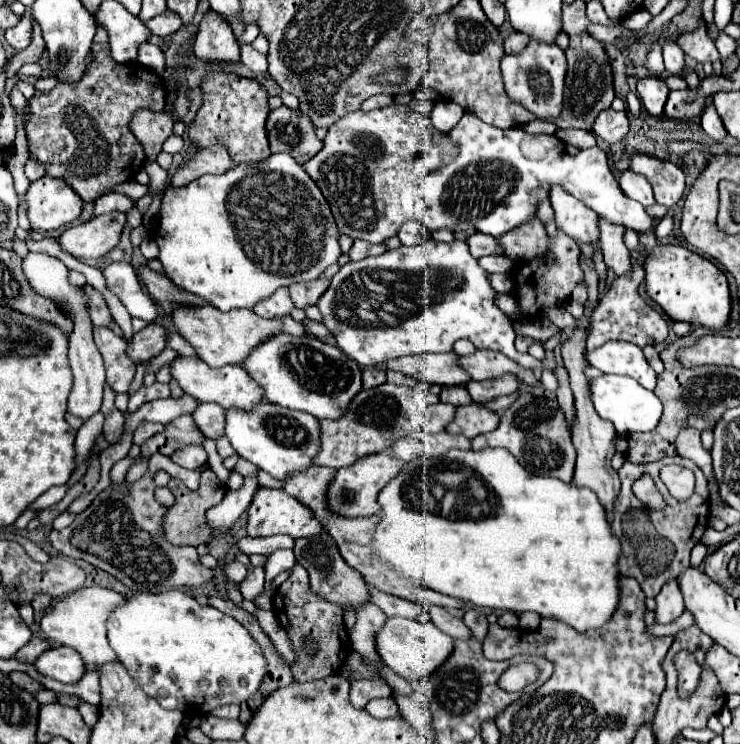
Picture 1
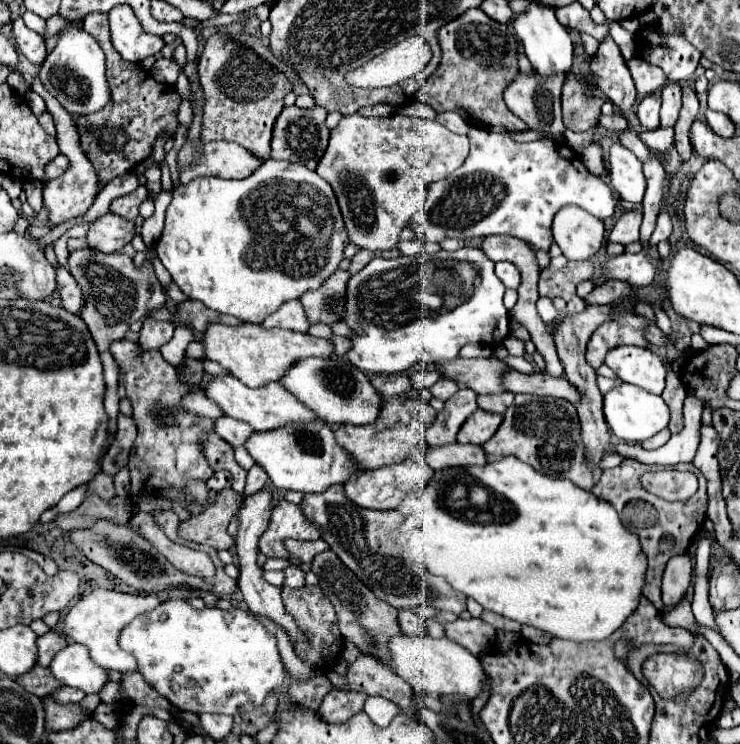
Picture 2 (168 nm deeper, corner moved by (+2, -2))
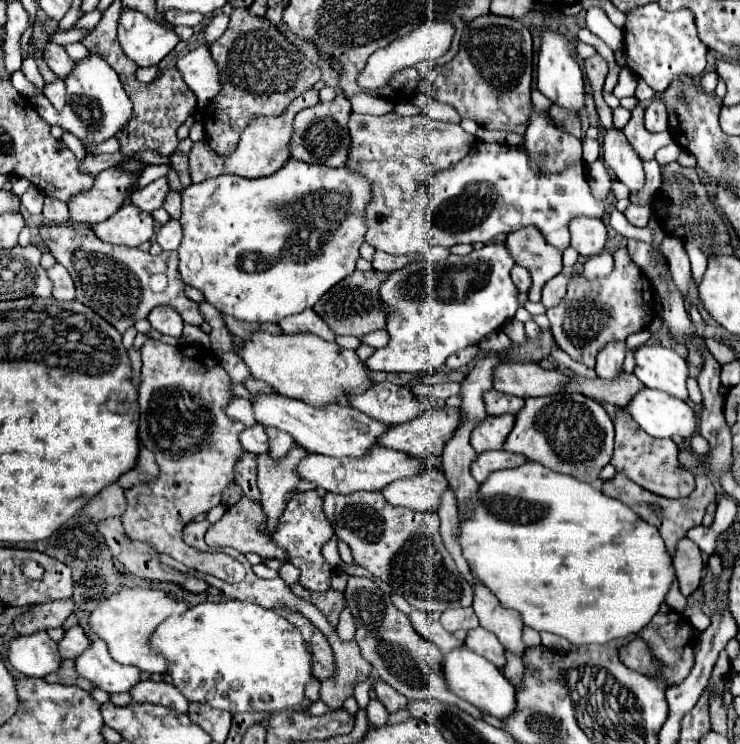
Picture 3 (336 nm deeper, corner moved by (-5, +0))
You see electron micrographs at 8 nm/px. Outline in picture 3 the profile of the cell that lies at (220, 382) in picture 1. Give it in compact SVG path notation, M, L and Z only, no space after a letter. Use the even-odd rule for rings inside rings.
M254 394L254 402L252 402L254 414L258 424L264 426L274 426L278 430L288 432L298 444L302 444L308 452L314 454L324 454L324 456L332 456L332 458L362 458L366 456L366 452L370 452L370 448L378 446L378 436L382 432L386 432L388 426L384 426L382 422L358 412L352 406L326 406L326 408L314 408L302 400L292 400L286 396L278 396L278 394Z

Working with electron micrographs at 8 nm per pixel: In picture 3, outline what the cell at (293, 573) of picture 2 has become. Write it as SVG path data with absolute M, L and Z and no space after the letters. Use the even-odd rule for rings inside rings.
M306 490L306 492L298 492L294 494L282 516L280 516L280 524L274 530L274 542L278 546L282 546L284 550L288 550L290 554L290 562L294 566L300 568L300 584L308 590L316 590L316 592L326 592L330 588L330 578L334 574L332 566L324 560L322 556L322 546L332 538L334 530L330 526L330 522L326 520L324 512L320 510L320 496L316 494L316 490Z

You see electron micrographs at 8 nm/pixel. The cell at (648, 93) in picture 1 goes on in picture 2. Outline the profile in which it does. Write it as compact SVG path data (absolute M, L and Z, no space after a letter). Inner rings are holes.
M661 92L649 94L639 102L637 118L647 130L655 130L659 128L659 110L661 110Z

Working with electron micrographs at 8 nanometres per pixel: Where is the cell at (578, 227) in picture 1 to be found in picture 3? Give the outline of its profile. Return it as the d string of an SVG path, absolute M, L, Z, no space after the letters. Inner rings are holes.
M576 218L570 222L570 246L584 258L598 254L606 244L606 226L600 218Z

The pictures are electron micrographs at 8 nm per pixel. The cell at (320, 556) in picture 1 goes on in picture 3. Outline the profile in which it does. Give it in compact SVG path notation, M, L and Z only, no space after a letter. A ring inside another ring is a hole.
M350 576L344 596L350 604L356 622L356 642L362 650L362 656L374 666L376 674L384 682L388 682L408 700L438 700L438 702L454 704L474 718L482 718L482 712L478 708L474 708L472 704L468 704L466 700L450 692L442 672L444 654L434 644L422 640L418 632L414 632L408 616L400 612L390 598L386 600L386 594L378 588L374 580Z

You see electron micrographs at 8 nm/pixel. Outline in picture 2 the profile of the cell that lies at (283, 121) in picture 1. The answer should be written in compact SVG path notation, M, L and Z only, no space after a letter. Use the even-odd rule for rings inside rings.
M297 106L285 108L273 126L271 158L299 162L299 164L315 170L317 162L321 160L321 156L327 148L327 140L329 140L329 130L325 128L325 118L327 118L327 112L323 108L317 108L317 106L311 110L301 110Z

